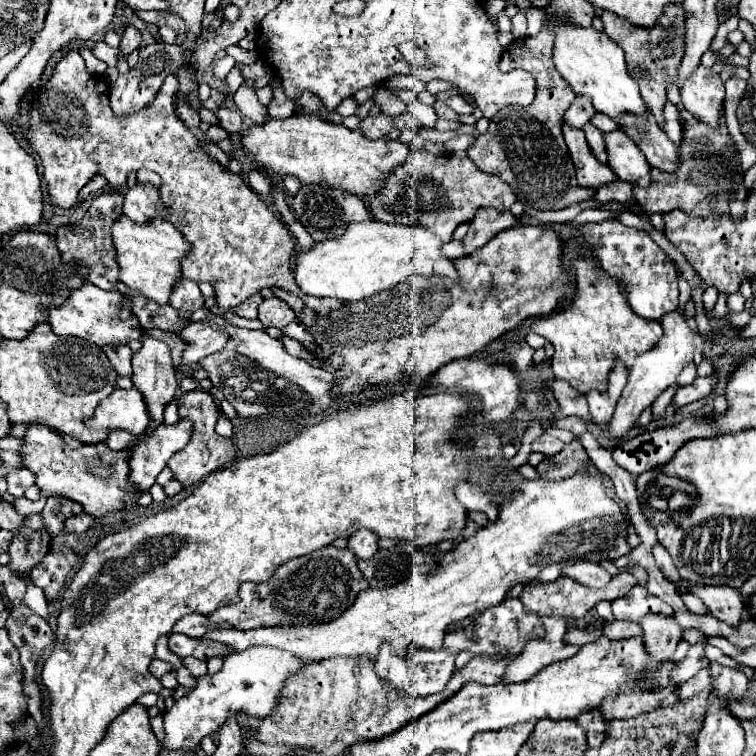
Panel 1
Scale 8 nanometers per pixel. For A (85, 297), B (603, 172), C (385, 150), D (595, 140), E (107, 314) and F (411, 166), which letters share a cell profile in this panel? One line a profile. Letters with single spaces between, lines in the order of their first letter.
A E
B
C
D
F

